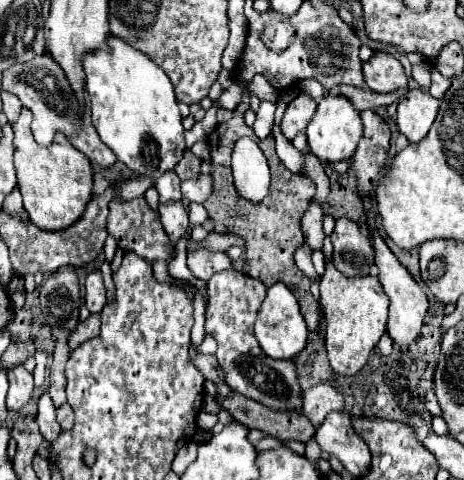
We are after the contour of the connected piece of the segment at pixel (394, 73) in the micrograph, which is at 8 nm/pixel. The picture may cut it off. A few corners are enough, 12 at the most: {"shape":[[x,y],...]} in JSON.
{"shape":[[389,53],[363,63],[367,87],[391,93],[407,87],[401,63]]}

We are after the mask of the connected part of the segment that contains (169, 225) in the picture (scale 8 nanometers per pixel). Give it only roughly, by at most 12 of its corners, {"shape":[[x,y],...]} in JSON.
{"shape":[[179,201],[159,205],[161,225],[175,257],[189,229],[187,209]]}

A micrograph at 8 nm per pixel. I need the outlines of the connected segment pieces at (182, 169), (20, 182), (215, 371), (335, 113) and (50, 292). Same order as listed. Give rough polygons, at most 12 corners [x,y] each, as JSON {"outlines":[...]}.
{"outlines":[[[191,151],[183,153],[175,173],[181,181],[201,173],[201,159]],[[11,123],[17,187],[33,225],[67,229],[93,193],[89,161],[55,133]],[[191,347],[193,365],[213,383],[225,381],[213,355],[197,355]],[[327,95],[307,125],[311,153],[347,161],[363,135],[359,111]],[[61,267],[41,285],[55,337],[49,395],[65,405],[67,337],[79,323],[79,281]]]}

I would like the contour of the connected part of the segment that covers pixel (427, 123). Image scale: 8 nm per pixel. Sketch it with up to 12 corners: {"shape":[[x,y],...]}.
{"shape":[[421,89],[397,105],[397,129],[419,143],[431,129],[439,101]]}

